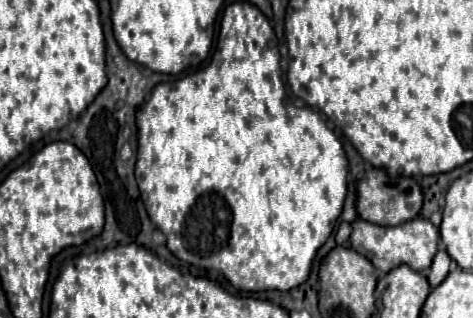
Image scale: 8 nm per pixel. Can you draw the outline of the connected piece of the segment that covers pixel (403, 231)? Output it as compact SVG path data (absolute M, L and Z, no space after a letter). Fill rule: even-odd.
M415 217L411 221L405 221L395 227L381 227L363 219L355 219L351 223L353 231L349 237L349 245L365 255L381 273L391 271L393 267L399 267L401 263L407 263L415 271L423 271L431 265L435 253L437 253L437 241L439 241L439 229L423 217Z

